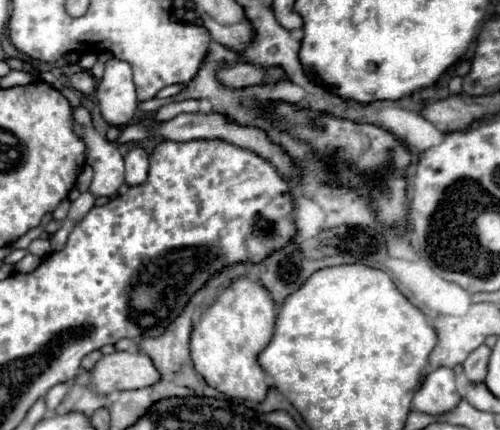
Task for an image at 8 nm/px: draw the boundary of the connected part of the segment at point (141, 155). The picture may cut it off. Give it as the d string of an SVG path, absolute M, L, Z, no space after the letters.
M136 146L124 156L126 164L126 184L128 186L138 186L140 182L146 180L148 176L148 154L144 148Z

